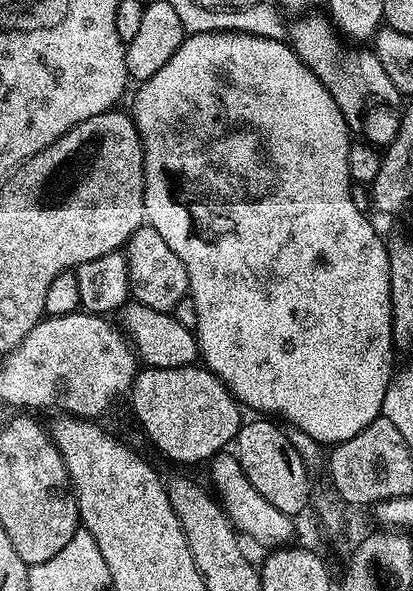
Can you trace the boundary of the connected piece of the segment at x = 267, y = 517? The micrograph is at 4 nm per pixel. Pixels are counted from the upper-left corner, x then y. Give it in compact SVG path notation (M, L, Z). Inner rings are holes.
M225 450L213 456L210 461L212 467L212 484L218 503L228 516L228 523L236 529L241 537L253 540L256 544L261 544L264 550L275 550L291 545L292 535L296 528L293 517L282 514L275 506L270 506L254 486L250 486L250 478L242 470L238 458L231 451ZM216 487L216 490L215 488ZM220 495L220 496L219 496Z

